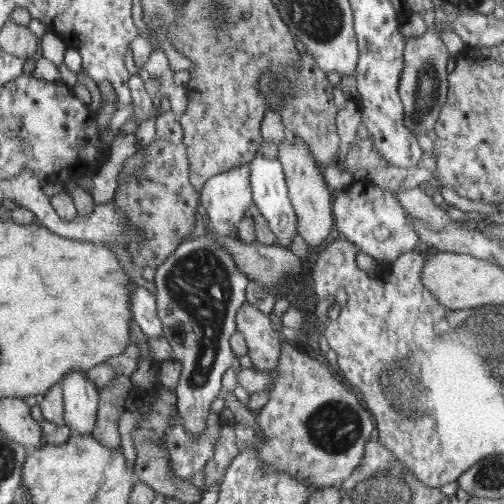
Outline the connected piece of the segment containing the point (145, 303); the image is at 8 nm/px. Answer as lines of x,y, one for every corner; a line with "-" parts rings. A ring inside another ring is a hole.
130,284
130,304
133,308
134,320
146,337
165,335
162,321
158,317
156,298
147,288

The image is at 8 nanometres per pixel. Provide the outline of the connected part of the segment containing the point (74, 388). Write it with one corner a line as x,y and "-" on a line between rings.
74,370
60,385
64,390
66,426
80,435
91,435
99,405
97,387
88,380
84,370

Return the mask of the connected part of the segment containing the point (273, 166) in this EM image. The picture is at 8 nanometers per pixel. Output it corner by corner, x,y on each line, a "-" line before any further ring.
258,151
257,156
249,162
249,166
252,166
251,185
253,205
256,206
264,215
264,218
268,220
270,230
272,230
274,236
276,236
275,245
290,250
295,234
297,233
298,235
298,228
297,216
287,193
284,167
278,159
265,158
262,155
262,151

